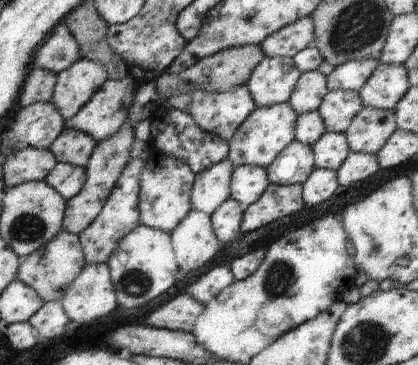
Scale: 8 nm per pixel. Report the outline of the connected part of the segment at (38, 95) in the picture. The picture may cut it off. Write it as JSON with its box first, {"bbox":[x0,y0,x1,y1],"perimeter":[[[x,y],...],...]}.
{"bbox":[17,68,57,108],"perimeter":[[[37,68],[27,74],[17,96],[17,107],[25,108],[35,102],[49,103],[56,85],[57,75],[53,71]]]}

